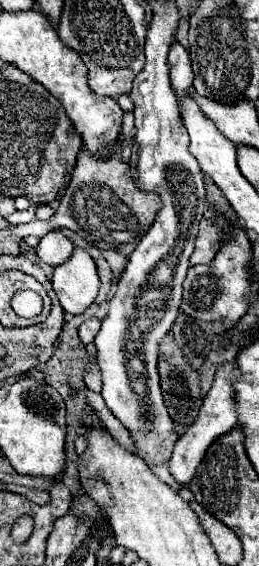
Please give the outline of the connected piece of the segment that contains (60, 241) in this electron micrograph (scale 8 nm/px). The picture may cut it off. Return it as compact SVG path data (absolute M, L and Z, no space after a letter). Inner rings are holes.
M53 230L41 238L41 244L35 250L37 250L37 256L45 264L55 268L55 266L59 266L71 258L75 246L71 244L71 240L67 236L61 234L61 230Z

